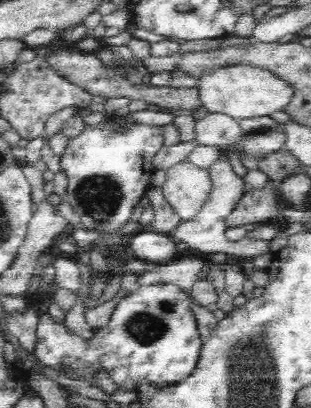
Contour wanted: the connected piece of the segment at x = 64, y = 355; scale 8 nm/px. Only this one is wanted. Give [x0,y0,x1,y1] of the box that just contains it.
[33,283,203,392]

